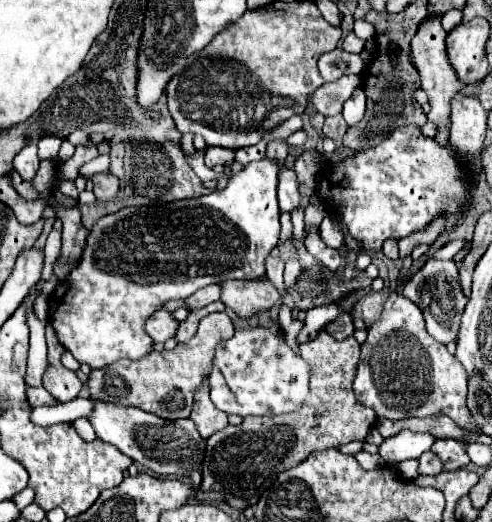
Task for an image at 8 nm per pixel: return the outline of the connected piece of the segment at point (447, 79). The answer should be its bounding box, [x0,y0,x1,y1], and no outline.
[411,16,463,144]

